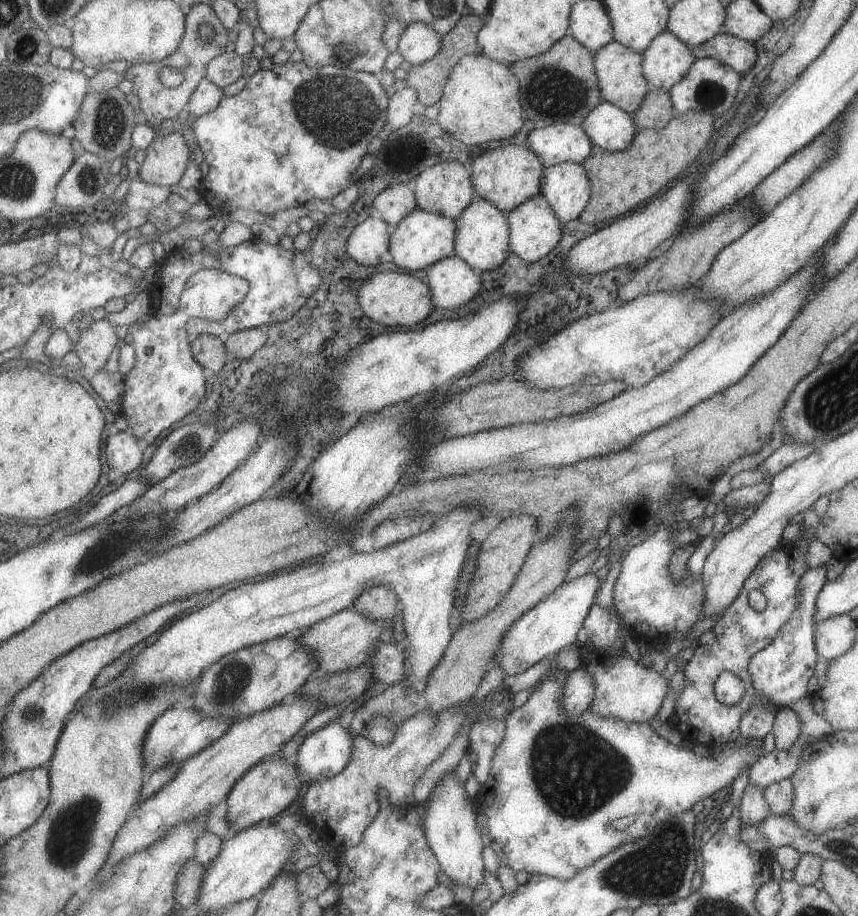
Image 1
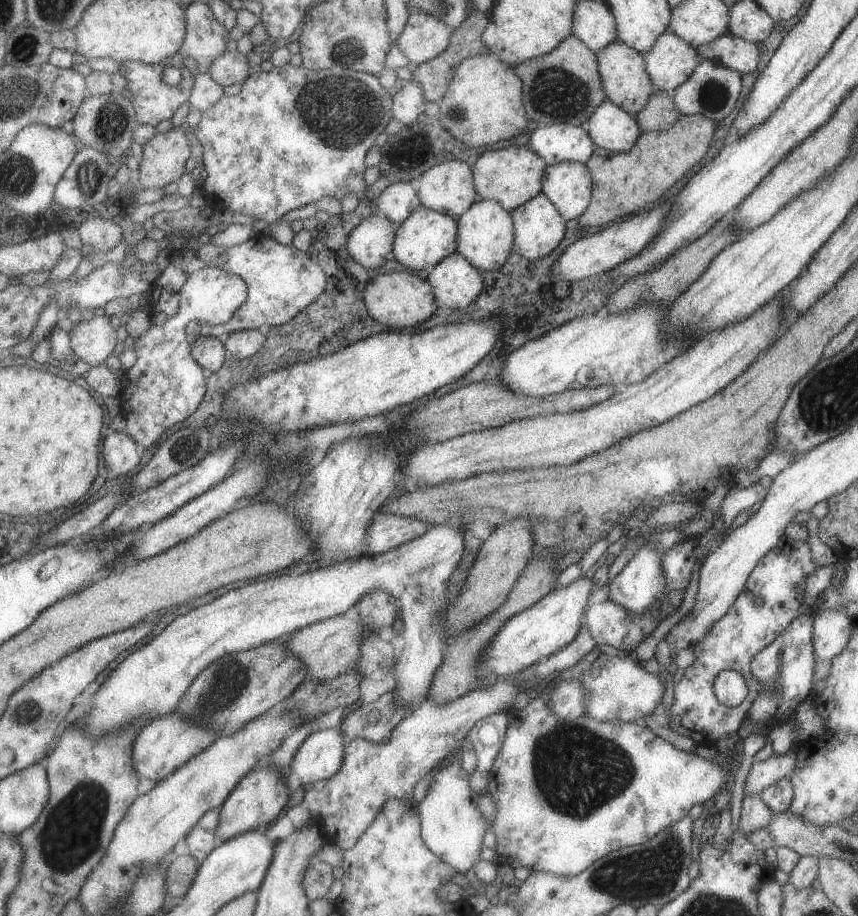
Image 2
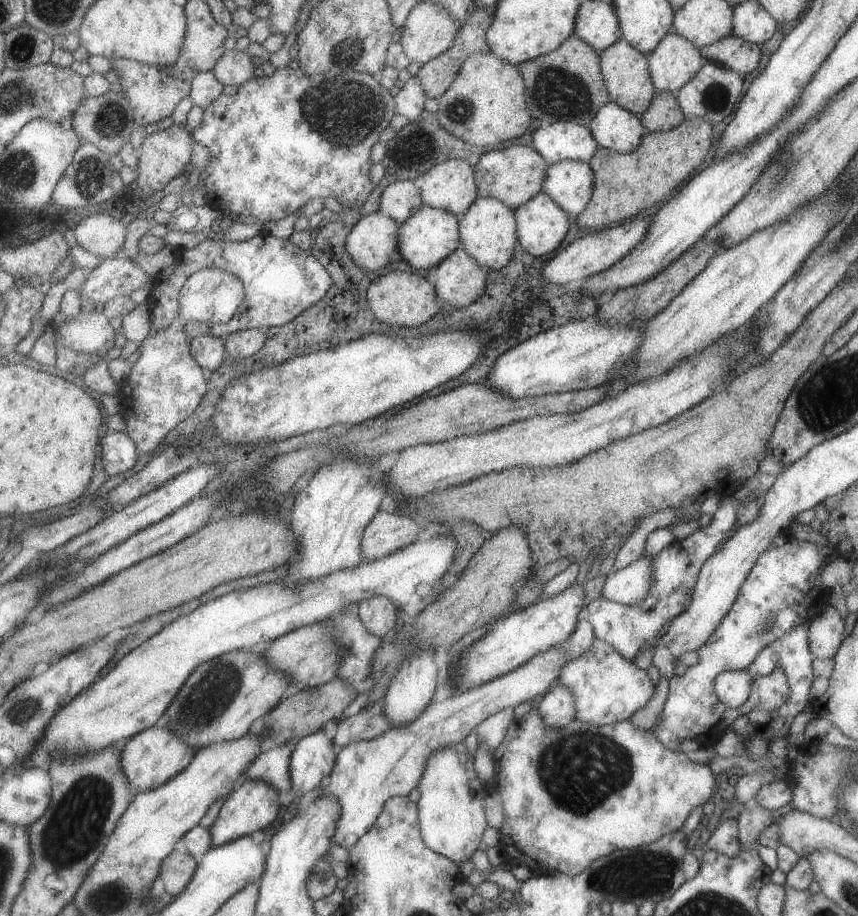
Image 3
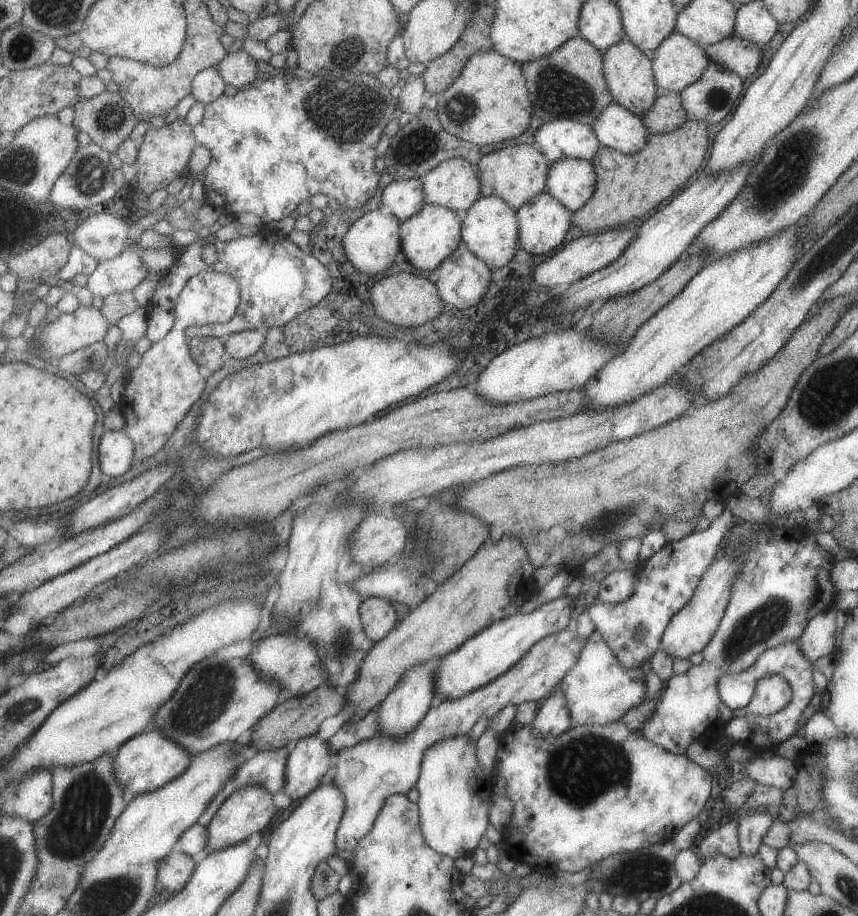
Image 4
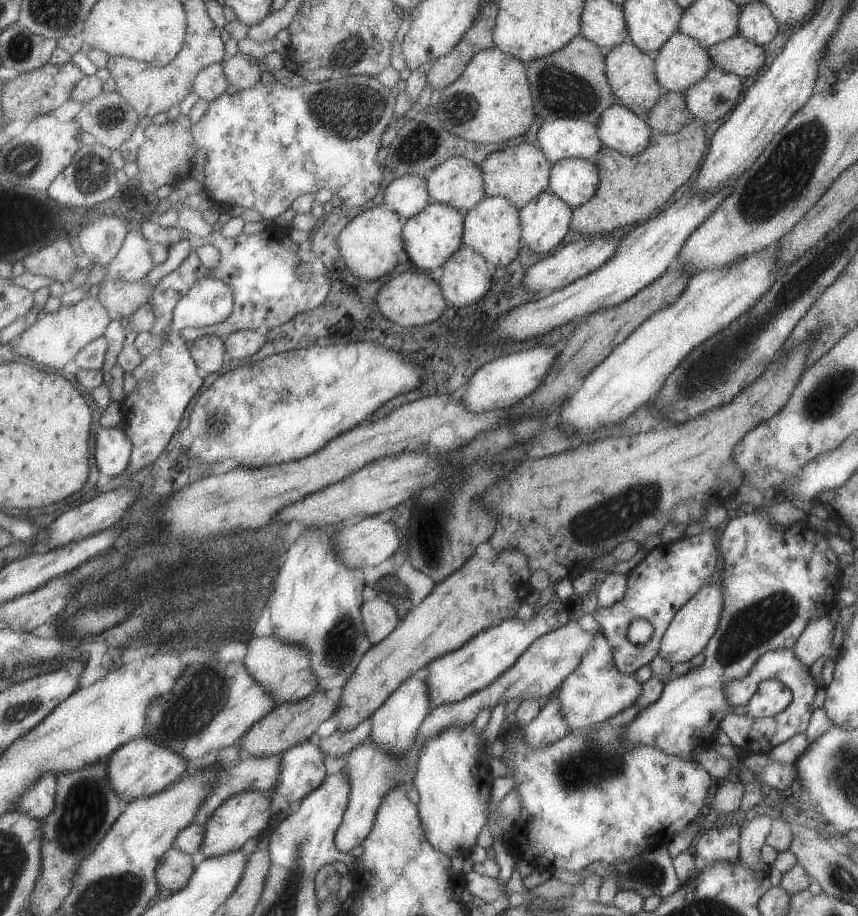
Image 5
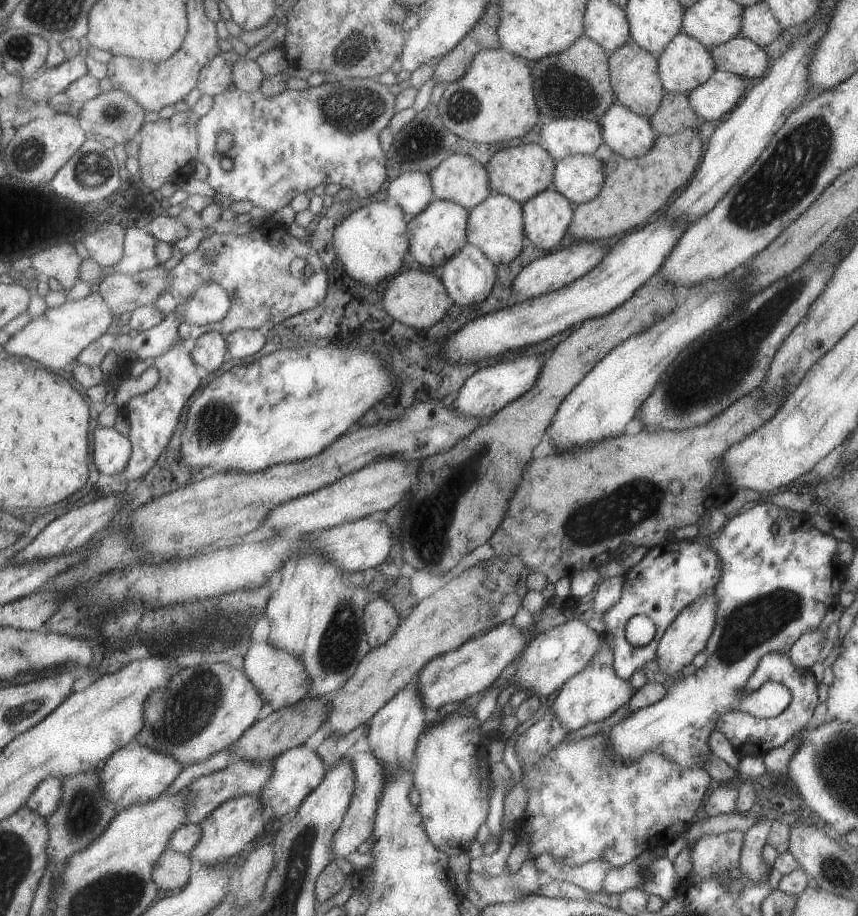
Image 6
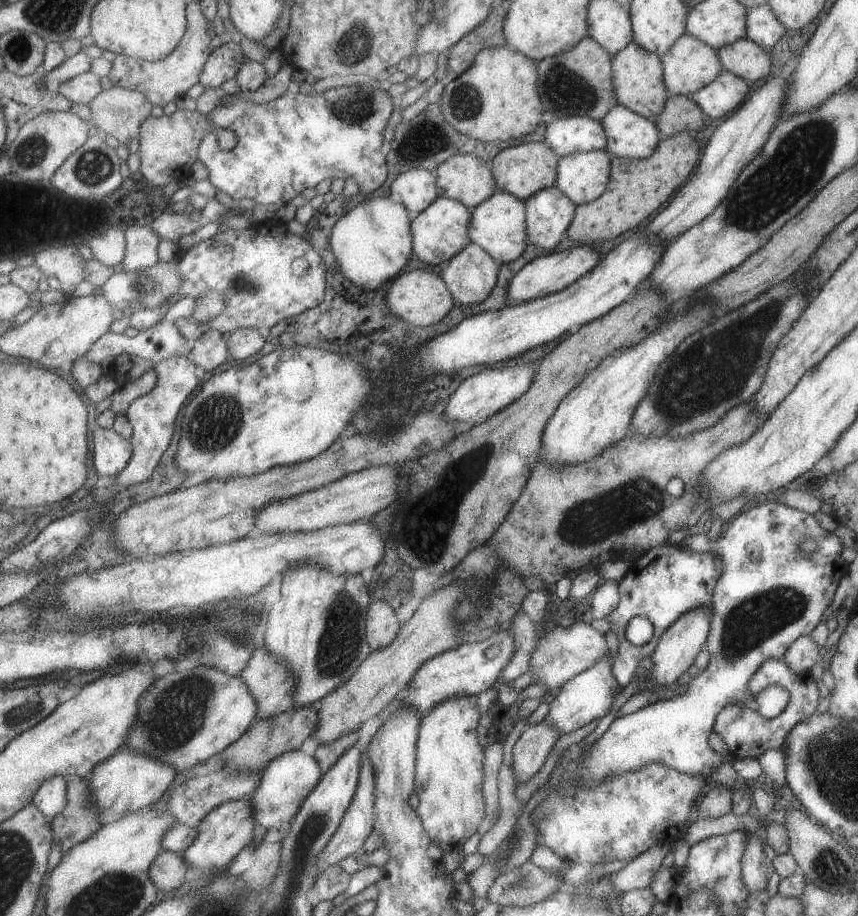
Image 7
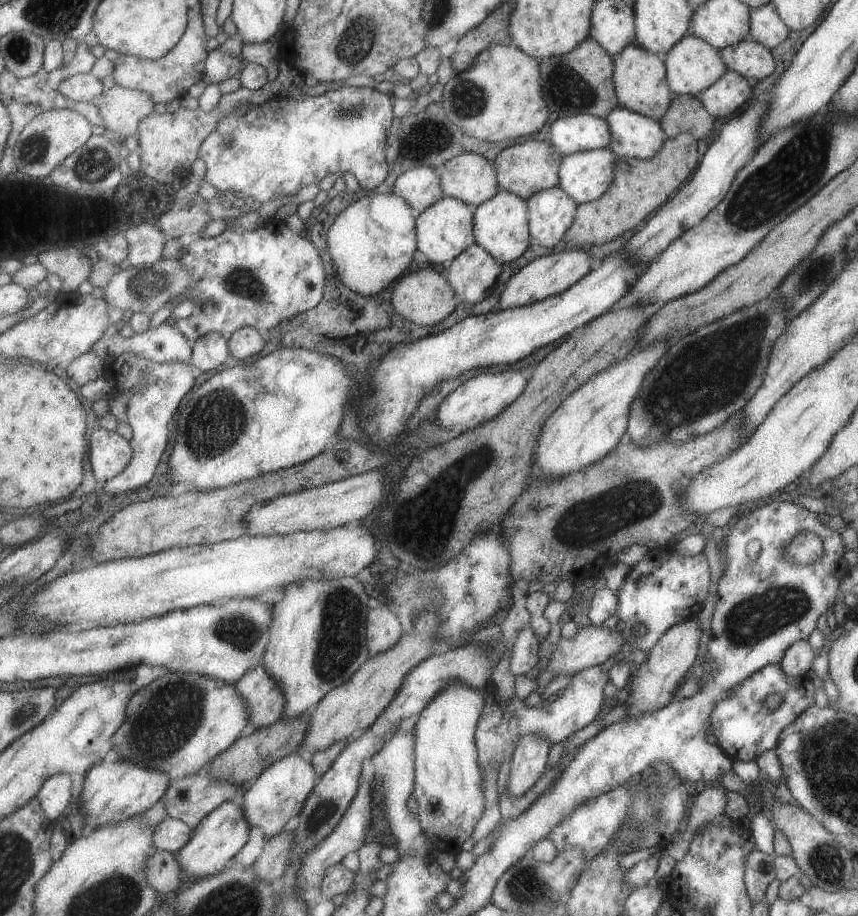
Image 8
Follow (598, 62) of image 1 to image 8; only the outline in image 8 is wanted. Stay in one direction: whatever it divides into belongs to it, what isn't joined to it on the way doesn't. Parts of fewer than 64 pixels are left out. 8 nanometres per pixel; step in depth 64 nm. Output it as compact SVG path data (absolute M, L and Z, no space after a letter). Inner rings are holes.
M633 42L613 56L612 63L612 82L615 84L618 106L659 122L669 108L674 96L666 83L666 72L662 57L651 54L644 47L640 47Z

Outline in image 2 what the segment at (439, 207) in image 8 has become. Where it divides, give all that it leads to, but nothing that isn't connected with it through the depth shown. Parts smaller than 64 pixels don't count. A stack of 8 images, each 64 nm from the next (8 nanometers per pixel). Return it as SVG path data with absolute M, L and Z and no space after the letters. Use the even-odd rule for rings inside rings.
M423 205L396 229L395 260L412 270L425 270L437 266L445 258L458 251L458 218L443 211Z

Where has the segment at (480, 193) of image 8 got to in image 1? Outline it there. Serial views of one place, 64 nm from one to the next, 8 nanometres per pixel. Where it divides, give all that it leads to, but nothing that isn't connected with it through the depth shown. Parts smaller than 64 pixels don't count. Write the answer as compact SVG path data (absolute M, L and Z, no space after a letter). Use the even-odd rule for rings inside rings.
M445 161L427 170L424 170L413 182L412 187L416 191L418 206L423 210L444 214L457 220L472 205L477 198L472 173L464 163L459 161Z

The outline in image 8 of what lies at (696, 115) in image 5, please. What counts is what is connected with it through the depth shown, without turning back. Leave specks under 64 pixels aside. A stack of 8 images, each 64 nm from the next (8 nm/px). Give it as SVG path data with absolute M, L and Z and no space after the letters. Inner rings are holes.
M725 71L717 82L697 94L697 98L713 118L731 116L749 102L751 81L733 71Z

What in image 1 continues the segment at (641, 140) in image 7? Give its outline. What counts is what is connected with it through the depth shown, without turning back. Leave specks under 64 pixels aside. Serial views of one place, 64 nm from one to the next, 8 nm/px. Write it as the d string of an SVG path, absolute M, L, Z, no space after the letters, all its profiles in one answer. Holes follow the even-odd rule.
M605 100L585 117L582 127L593 145L608 151L628 149L637 130L632 116Z

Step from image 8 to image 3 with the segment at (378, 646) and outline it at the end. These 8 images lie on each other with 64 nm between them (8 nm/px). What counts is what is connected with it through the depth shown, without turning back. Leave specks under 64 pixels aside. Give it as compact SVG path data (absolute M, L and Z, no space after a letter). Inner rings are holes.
M377 595L360 601L358 608L367 630L383 639L397 626L396 606L388 596Z

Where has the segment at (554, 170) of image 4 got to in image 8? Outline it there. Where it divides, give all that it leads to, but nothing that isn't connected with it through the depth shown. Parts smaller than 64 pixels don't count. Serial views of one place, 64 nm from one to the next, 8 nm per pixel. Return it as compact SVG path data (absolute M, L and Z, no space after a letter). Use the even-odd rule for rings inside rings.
M608 146L565 156L560 168L560 187L579 205L595 201L613 182L616 158Z

